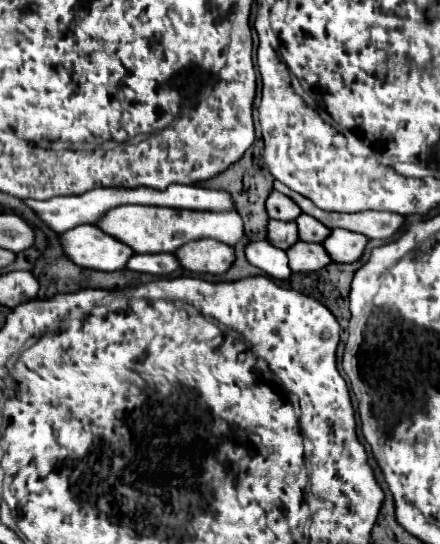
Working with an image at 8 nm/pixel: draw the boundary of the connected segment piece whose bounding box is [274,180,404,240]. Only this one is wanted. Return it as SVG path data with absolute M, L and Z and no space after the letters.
M278 180L274 182L274 190L290 196L304 214L314 216L316 220L320 220L324 226L332 228L342 228L348 226L350 232L358 232L364 234L368 238L378 238L378 240L386 240L392 234L398 232L398 228L404 224L404 216L394 214L394 212L376 212L376 210L366 210L366 212L356 212L356 214L340 214L340 212L326 212L316 208L308 198L300 196L298 192L292 192L288 186L280 184Z

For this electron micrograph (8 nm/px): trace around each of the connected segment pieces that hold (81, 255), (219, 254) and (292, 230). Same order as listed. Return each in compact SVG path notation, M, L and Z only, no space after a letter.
M96 224L76 226L64 232L60 242L68 258L82 268L114 272L124 270L132 258L132 250L124 242L104 234Z
M196 240L194 244L184 244L184 248L178 248L176 258L182 268L190 272L220 276L230 270L236 254L232 246L220 244L218 240Z
M270 220L270 224L268 224L268 242L282 248L282 250L288 250L292 244L298 242L296 222Z

